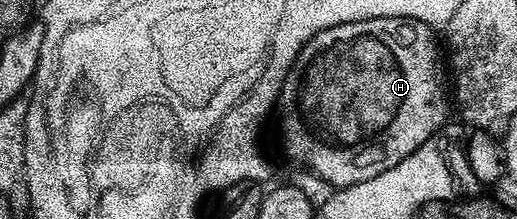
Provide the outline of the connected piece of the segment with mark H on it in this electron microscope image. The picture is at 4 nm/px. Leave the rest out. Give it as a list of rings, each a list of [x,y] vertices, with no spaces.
[[[383,16],[382,18],[370,18],[369,20],[359,20],[358,22],[346,22],[342,26],[334,26],[333,28],[327,28],[318,33],[314,38],[310,38],[310,42],[306,42],[306,46],[302,46],[299,56],[292,64],[292,68],[288,71],[288,76],[284,80],[284,85],[280,91],[280,98],[278,101],[278,116],[280,112],[280,136],[284,139],[284,152],[293,160],[294,163],[300,164],[301,169],[318,174],[318,178],[322,178],[327,184],[332,185],[333,189],[349,188],[352,184],[358,182],[366,182],[366,178],[374,178],[378,174],[382,174],[382,170],[390,170],[390,166],[398,166],[398,162],[402,162],[402,158],[406,158],[410,154],[414,154],[414,150],[418,150],[418,146],[422,146],[422,142],[433,139],[437,135],[436,132],[444,124],[444,119],[448,116],[448,104],[450,108],[450,100],[444,97],[444,88],[440,85],[440,76],[436,73],[436,63],[442,60],[442,52],[436,49],[436,40],[434,37],[433,29],[428,25],[423,24],[421,20],[411,20],[405,16]]]

